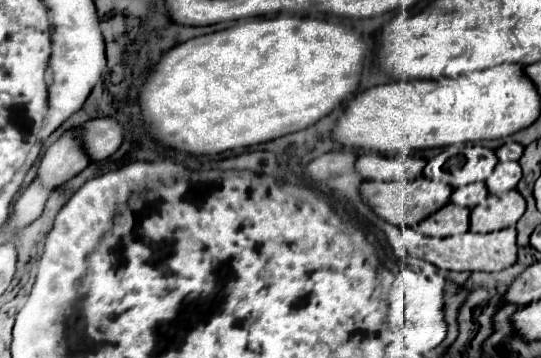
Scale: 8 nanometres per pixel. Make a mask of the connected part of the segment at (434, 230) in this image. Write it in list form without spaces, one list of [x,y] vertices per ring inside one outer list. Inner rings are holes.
[[[447,204],[445,208],[437,210],[433,216],[429,216],[421,224],[417,224],[415,230],[425,236],[437,236],[437,238],[463,234],[469,230],[469,214],[471,214],[469,208],[461,208],[457,204]]]

